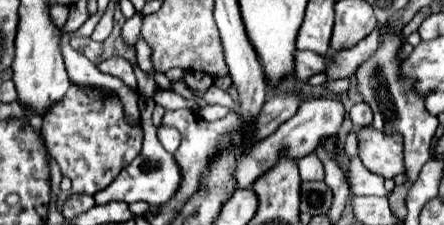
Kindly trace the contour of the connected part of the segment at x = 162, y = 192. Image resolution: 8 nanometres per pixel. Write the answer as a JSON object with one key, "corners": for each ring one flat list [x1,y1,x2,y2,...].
{"corners":[[139,96,139,110,141,122,143,122,143,150,129,166,125,166,125,170,121,170,121,174,105,190,95,194,95,204,107,204,113,200,121,200,125,204,147,202,149,206,161,206,177,192,179,182,181,182,181,168,177,166,173,154,165,152,165,148,158,140,157,128,152,122,154,107,153,99]]}

